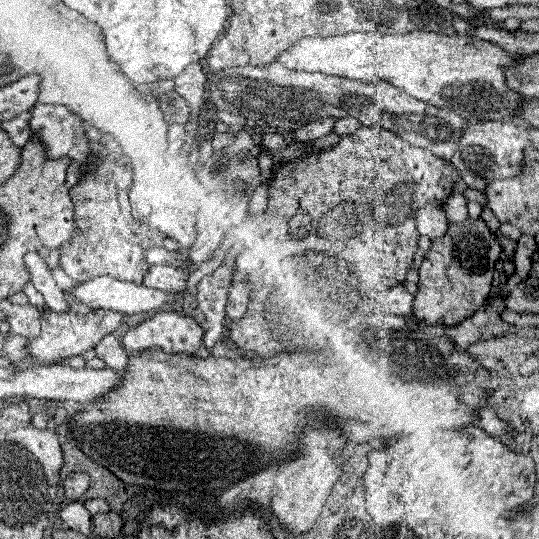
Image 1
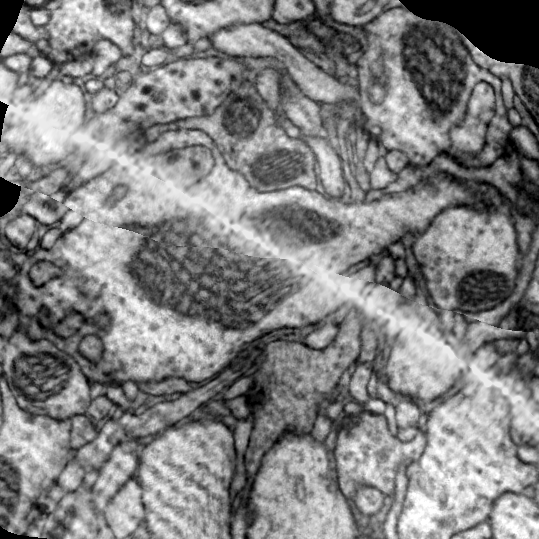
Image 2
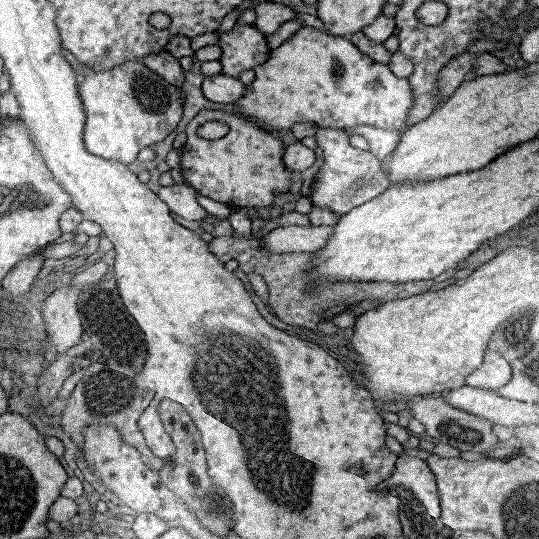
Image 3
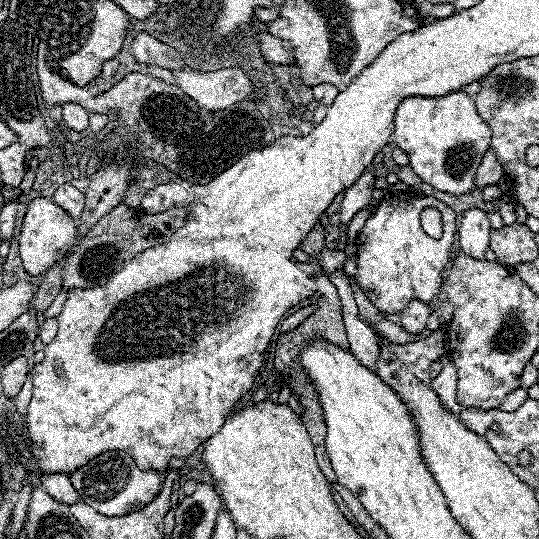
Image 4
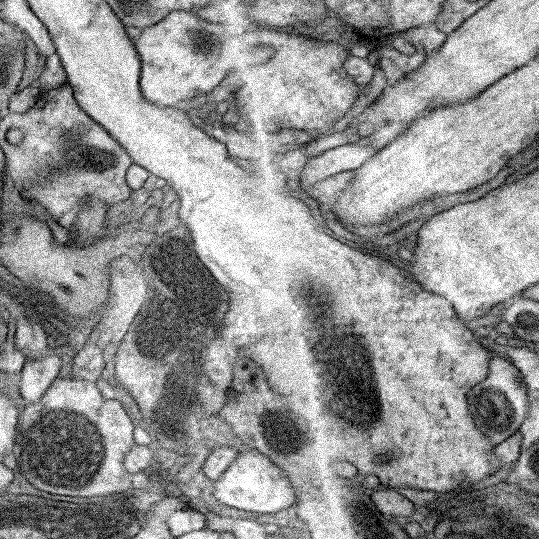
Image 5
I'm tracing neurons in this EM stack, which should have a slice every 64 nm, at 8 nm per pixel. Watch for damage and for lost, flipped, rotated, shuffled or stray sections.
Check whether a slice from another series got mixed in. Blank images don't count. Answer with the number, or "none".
1

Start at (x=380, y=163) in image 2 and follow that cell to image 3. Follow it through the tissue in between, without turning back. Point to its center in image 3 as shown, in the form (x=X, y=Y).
(x=91, y=229)

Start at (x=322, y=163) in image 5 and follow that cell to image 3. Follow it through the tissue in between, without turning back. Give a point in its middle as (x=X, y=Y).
(x=291, y=239)

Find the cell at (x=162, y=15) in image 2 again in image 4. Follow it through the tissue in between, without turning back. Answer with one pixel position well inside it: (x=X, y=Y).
(x=76, y=119)

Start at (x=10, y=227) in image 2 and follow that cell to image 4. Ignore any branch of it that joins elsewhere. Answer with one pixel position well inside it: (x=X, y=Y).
(x=12, y=376)

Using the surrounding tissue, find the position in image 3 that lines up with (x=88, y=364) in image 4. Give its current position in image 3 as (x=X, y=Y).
(x=314, y=526)

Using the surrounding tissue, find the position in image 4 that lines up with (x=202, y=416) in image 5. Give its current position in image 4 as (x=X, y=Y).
(x=116, y=183)

